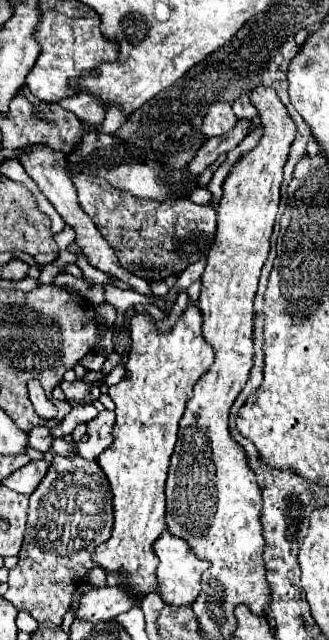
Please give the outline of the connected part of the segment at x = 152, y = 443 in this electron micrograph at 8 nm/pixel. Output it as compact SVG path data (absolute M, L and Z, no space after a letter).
M188 307L184 315L178 319L178 323L174 325L174 329L166 335L158 333L158 329L154 327L154 319L148 313L136 313L130 319L130 331L132 331L132 349L126 363L130 377L108 389L108 395L116 403L114 443L96 457L100 469L108 477L114 495L112 497L114 525L112 525L110 539L96 549L94 563L102 567L106 573L120 573L126 591L136 599L142 599L148 593L158 591L158 583L154 577L156 557L152 551L152 543L166 529L164 485L166 485L170 455L178 439L178 423L184 415L184 405L192 395L192 387L214 363L214 351L210 351L210 345L206 345L206 341L202 339L202 313L198 307Z

